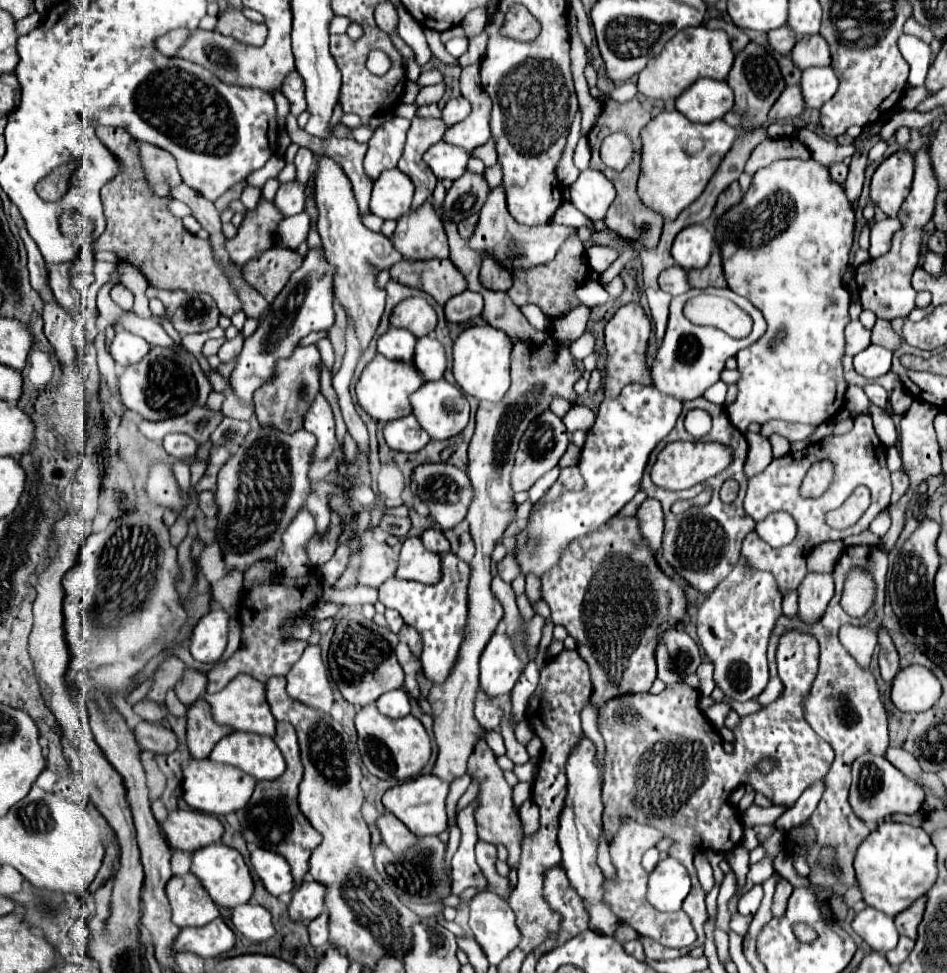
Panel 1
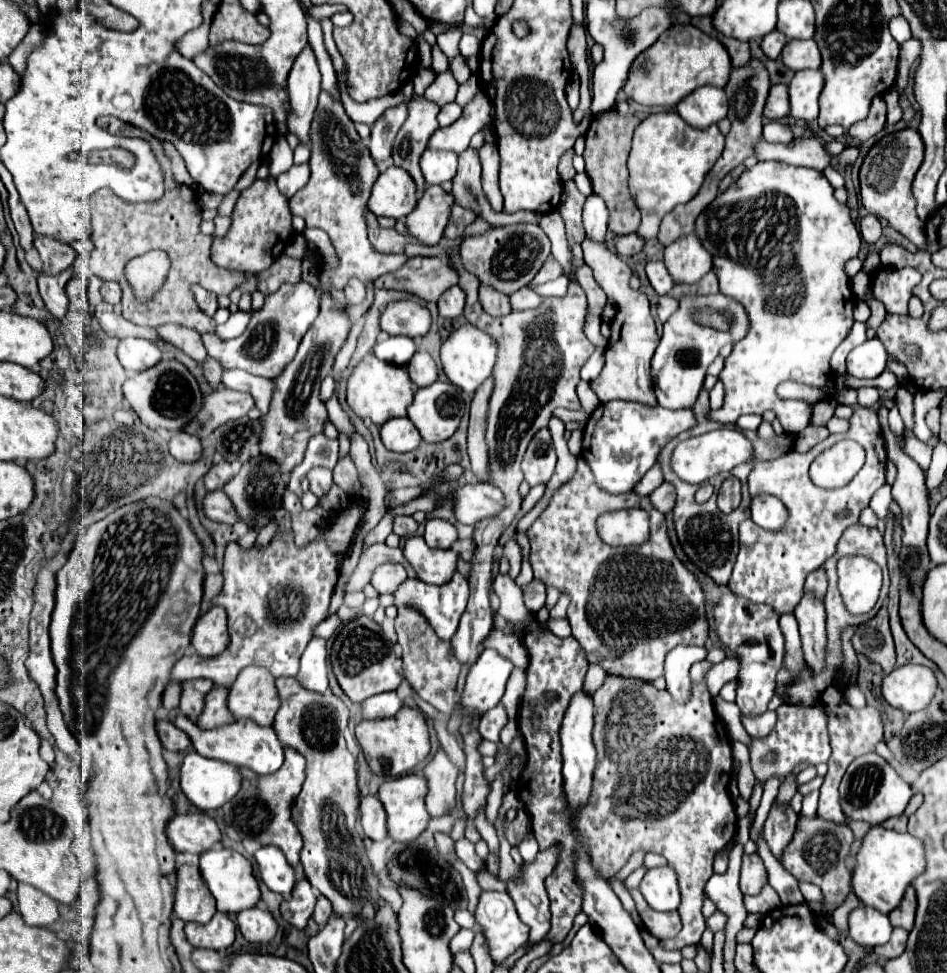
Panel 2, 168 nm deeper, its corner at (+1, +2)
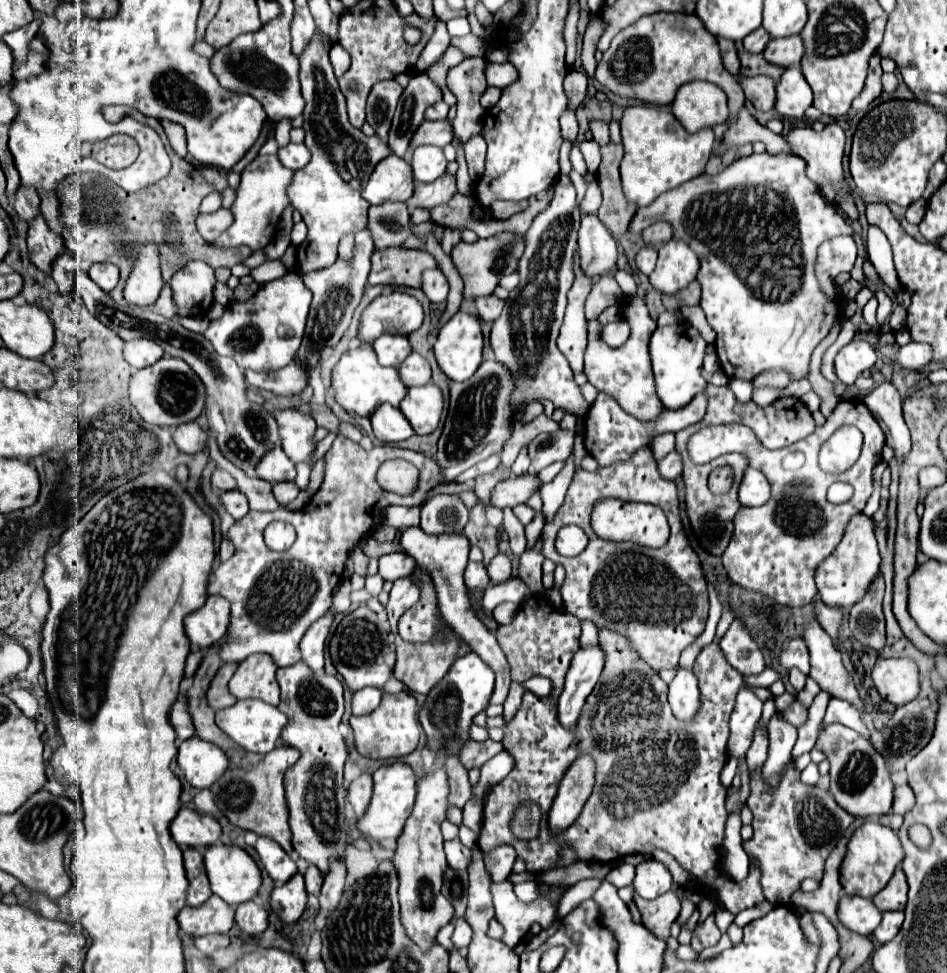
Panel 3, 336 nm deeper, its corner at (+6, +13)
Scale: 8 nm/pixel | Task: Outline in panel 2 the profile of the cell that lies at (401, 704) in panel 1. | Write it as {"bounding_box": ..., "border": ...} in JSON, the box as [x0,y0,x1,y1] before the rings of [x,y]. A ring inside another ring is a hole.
{"bounding_box":[363,691,403,719],"border":[[[395,691],[373,695],[363,701],[363,717],[367,719],[383,719],[393,717],[403,707],[403,701]]]}

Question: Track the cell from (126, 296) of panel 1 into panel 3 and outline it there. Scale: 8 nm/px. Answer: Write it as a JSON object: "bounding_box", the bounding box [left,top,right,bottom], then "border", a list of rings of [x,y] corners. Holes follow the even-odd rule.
{"bounding_box":[88,262,118,292],"border":[[[98,262],[98,264],[92,264],[90,270],[88,270],[90,278],[104,290],[104,292],[110,292],[116,284],[118,284],[118,268],[110,262]]]}

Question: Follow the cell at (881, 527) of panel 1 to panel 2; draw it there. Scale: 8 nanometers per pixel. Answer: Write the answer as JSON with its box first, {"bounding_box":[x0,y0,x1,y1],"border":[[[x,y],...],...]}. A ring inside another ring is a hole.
{"bounding_box":[869,485,893,519],"border":[[[885,485],[881,487],[881,491],[877,491],[869,503],[869,507],[873,509],[873,513],[877,515],[877,519],[887,519],[889,515],[889,505],[893,503],[893,495],[891,495],[891,487]]]}

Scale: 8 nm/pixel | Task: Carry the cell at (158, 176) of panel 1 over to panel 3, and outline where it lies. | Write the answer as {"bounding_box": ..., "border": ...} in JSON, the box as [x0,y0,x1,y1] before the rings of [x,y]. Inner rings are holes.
{"bounding_box":[162,122,186,158],"border":[[[162,122],[162,126],[164,126],[164,132],[168,134],[168,138],[170,138],[170,144],[172,144],[172,148],[184,158],[186,156],[186,132],[184,132],[184,128],[180,126],[180,124],[174,124],[174,122]]]}

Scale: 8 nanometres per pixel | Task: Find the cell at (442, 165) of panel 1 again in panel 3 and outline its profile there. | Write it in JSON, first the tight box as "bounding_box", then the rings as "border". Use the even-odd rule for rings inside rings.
{"bounding_box":[412,146,446,182],"border":[[[420,146],[412,154],[412,170],[418,182],[434,182],[446,172],[446,164],[442,148],[436,146]]]}

